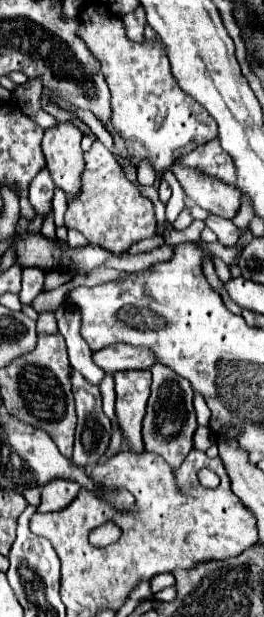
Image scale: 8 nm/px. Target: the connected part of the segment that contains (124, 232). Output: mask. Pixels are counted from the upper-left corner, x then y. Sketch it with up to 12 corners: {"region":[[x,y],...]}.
{"region":[[94,141],[66,227],[124,253],[156,237],[154,203]]}

